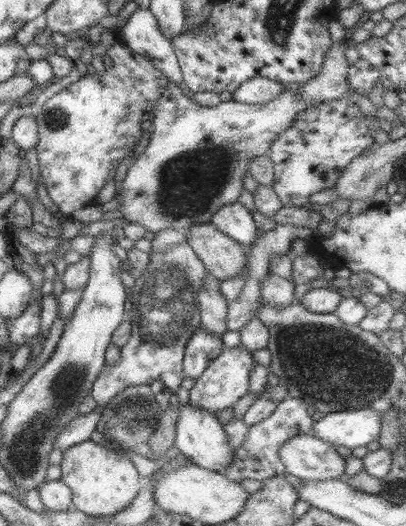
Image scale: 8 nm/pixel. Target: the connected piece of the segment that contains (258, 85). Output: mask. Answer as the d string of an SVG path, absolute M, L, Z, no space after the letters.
M253 77L241 82L231 96L237 102L263 104L271 101L275 95L279 95L284 87L278 82L263 77Z

